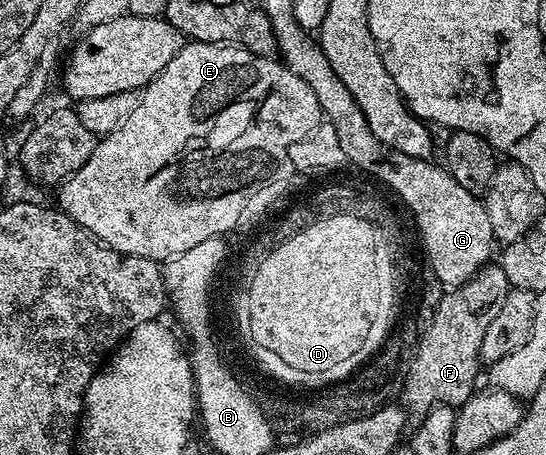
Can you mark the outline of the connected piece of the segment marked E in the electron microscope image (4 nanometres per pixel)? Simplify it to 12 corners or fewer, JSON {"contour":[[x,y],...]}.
{"contour":[[189,40],[59,186],[167,263],[286,177],[318,95]]}

